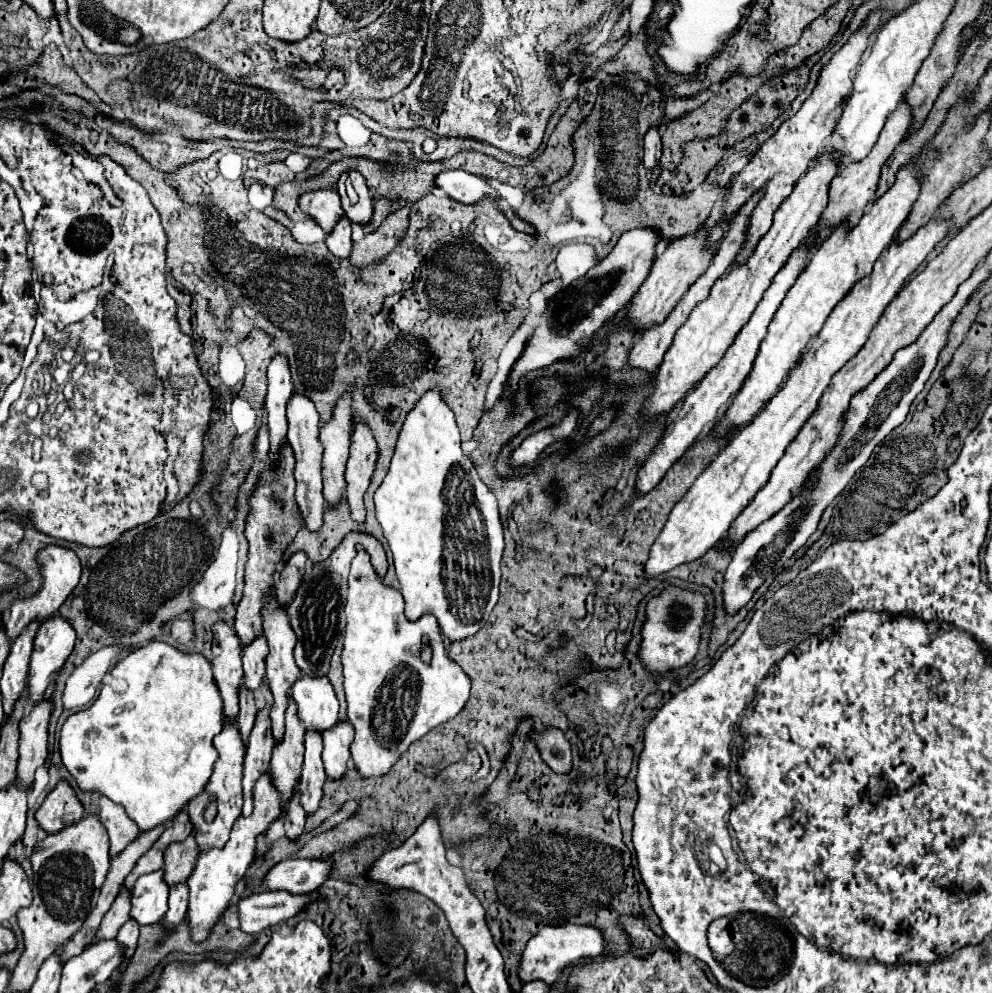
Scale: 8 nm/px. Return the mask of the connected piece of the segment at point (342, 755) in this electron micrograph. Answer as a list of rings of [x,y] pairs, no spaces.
[[[339,720],[337,728],[329,728],[329,732],[323,732],[323,764],[329,778],[341,778],[345,774],[351,760],[351,742],[353,724],[349,724],[349,720]]]

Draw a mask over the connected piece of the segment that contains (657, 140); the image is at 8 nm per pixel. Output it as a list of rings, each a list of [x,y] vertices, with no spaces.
[[[651,126],[645,134],[645,166],[653,168],[661,158],[661,134],[659,126]]]

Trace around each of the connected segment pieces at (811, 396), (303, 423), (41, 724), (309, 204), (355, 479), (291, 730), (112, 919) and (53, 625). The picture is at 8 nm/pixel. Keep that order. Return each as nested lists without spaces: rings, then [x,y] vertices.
[[[935,216],[933,222],[929,220],[929,224],[925,224],[925,228],[919,228],[909,240],[893,240],[893,244],[885,248],[885,252],[875,262],[873,272],[861,278],[849,290],[849,296],[845,296],[845,300],[841,300],[841,304],[837,304],[837,308],[831,312],[825,328],[809,342],[801,362],[797,364],[797,368],[793,368],[789,380],[781,384],[781,392],[773,396],[773,400],[763,408],[761,416],[757,416],[753,424],[747,424],[729,440],[723,452],[703,470],[689,492],[675,504],[665,530],[655,540],[651,556],[645,562],[645,570],[649,576],[669,572],[683,562],[693,562],[701,558],[725,536],[731,522],[765,486],[785,448],[817,408],[817,400],[829,386],[833,374],[839,372],[839,368],[861,350],[861,344],[865,344],[869,332],[875,328],[877,320],[881,318],[893,296],[913,274],[917,274],[917,270],[927,262],[929,254],[947,234],[949,224],[941,224],[941,220],[937,220]]]
[[[293,392],[293,396],[289,398],[287,404],[287,420],[289,420],[289,430],[287,430],[287,438],[289,444],[295,452],[295,480],[297,480],[297,488],[295,488],[295,502],[305,518],[305,526],[309,530],[319,530],[323,524],[323,512],[325,512],[325,498],[323,498],[323,484],[321,484],[321,444],[317,440],[319,434],[319,412],[313,404],[311,398],[307,398],[301,392]]]
[[[49,698],[41,700],[41,704],[35,704],[31,714],[27,714],[21,724],[21,740],[19,740],[19,766],[17,766],[17,780],[23,786],[33,784],[35,770],[45,762],[47,758],[47,726],[51,720],[53,702]]]
[[[321,188],[313,192],[303,192],[299,198],[299,206],[305,214],[315,218],[325,232],[331,232],[335,222],[343,216],[341,198],[337,196],[337,188]]]
[[[357,422],[351,432],[351,446],[349,446],[349,460],[345,470],[347,480],[347,502],[351,508],[351,516],[357,522],[365,520],[365,506],[363,494],[371,482],[373,470],[377,460],[377,442],[367,422]]]
[[[289,696],[285,734],[281,744],[273,746],[271,756],[271,776],[273,784],[281,792],[281,804],[285,810],[285,802],[293,796],[293,788],[301,776],[303,768],[303,736],[305,728],[301,728],[301,720],[297,720],[297,704],[293,704],[293,696]]]
[[[121,886],[121,892],[117,894],[111,910],[105,914],[97,938],[99,940],[111,940],[117,936],[119,928],[129,920],[129,892],[125,892],[125,886]]]
[[[61,614],[53,616],[53,620],[45,620],[41,624],[37,638],[35,638],[35,650],[31,656],[29,666],[29,698],[31,702],[37,702],[43,698],[51,674],[55,670],[61,670],[67,656],[71,654],[75,644],[75,632],[69,620],[61,620]]]

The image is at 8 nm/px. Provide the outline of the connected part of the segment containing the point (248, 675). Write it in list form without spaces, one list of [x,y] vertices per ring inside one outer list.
[[[257,636],[249,648],[243,648],[243,670],[245,670],[245,686],[249,690],[257,690],[265,678],[265,656],[267,656],[267,640],[265,636]]]

